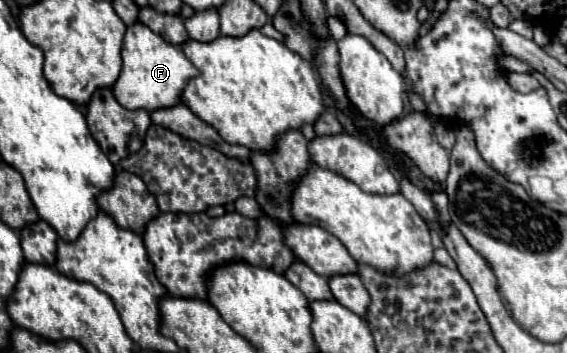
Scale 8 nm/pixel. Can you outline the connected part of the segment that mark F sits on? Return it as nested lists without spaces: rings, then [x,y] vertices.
[[[142,22],[128,26],[122,48],[122,72],[112,88],[116,100],[128,110],[160,110],[160,106],[172,106],[172,102],[182,102],[182,90],[188,80],[196,74],[192,62],[184,56],[178,46],[172,46],[158,34],[154,34]]]

